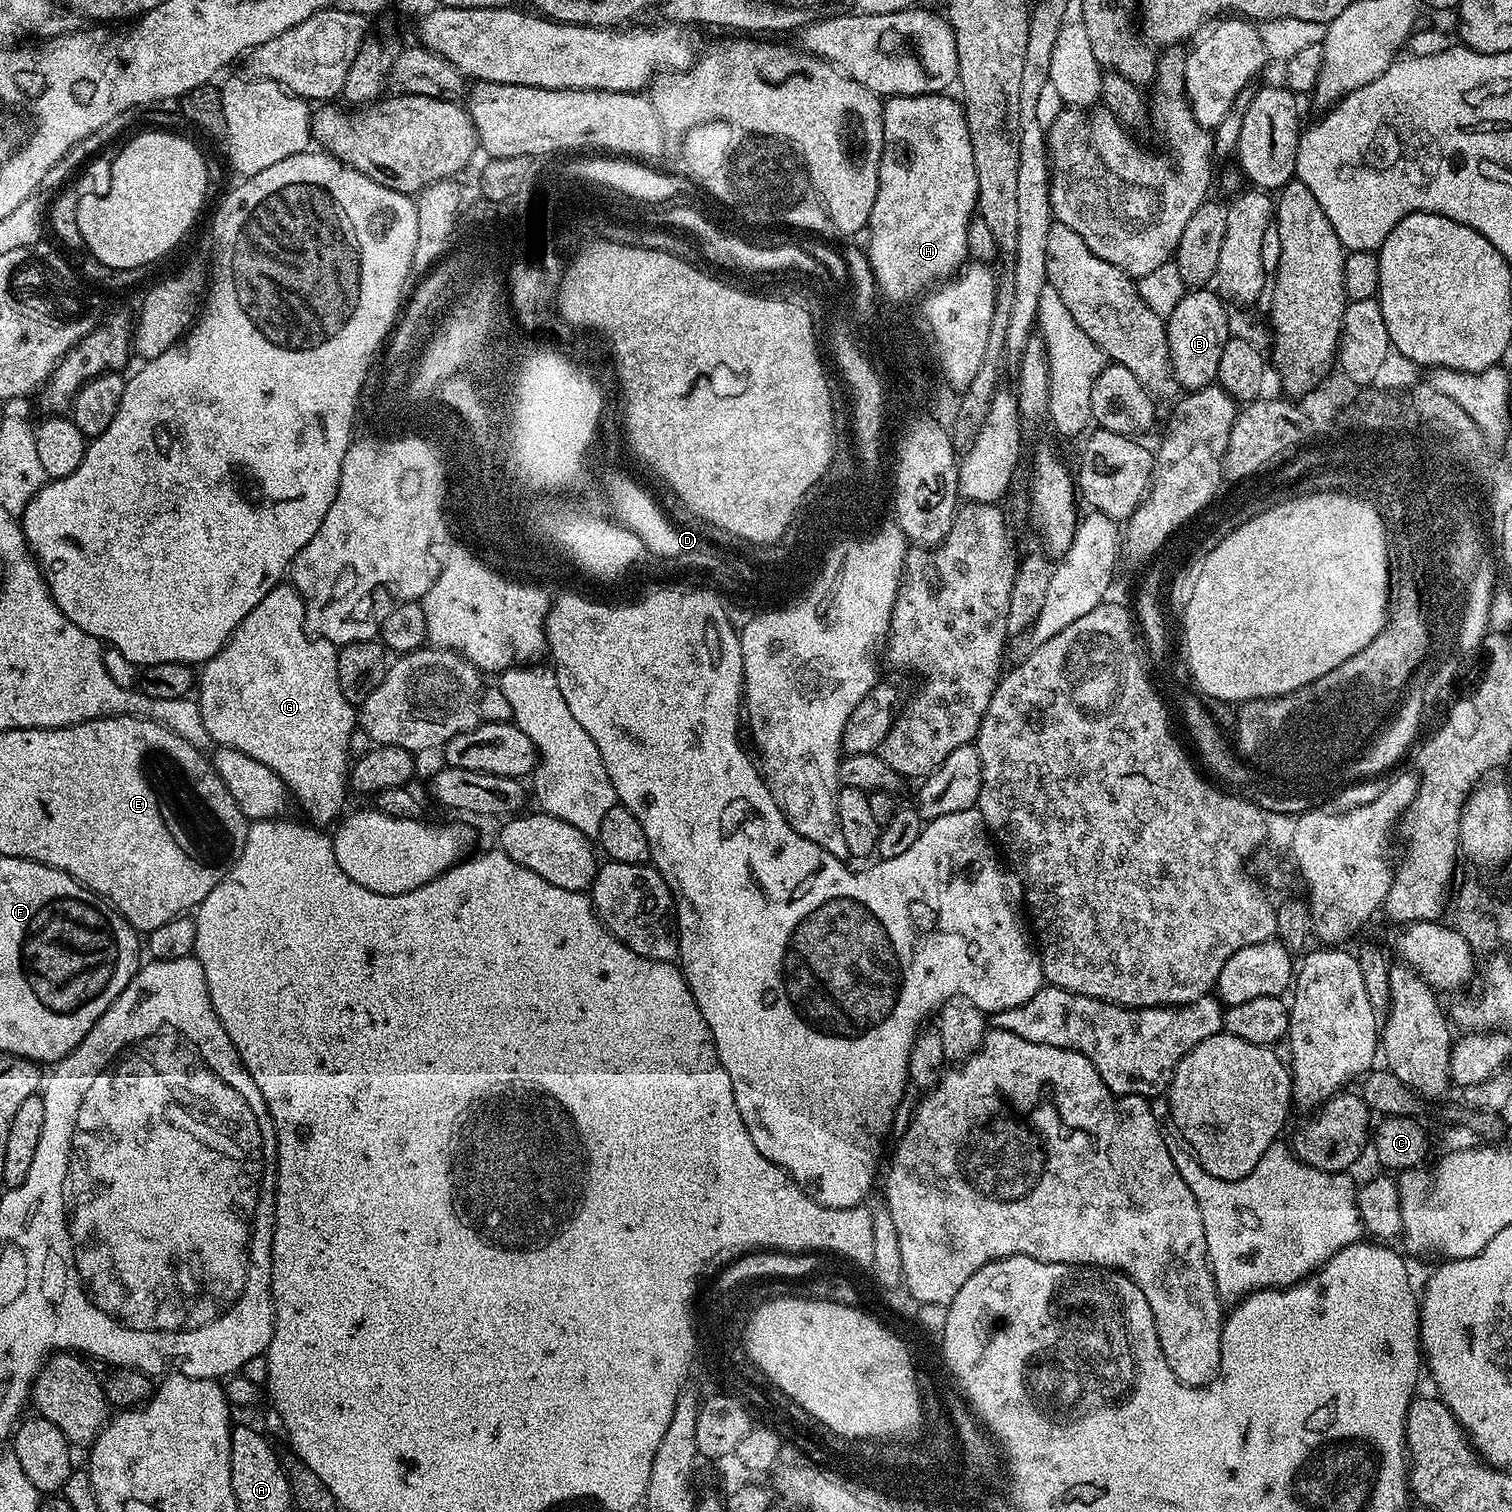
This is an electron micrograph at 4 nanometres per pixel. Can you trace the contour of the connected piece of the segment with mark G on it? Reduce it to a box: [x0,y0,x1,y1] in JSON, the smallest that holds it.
[198,582,358,821]

